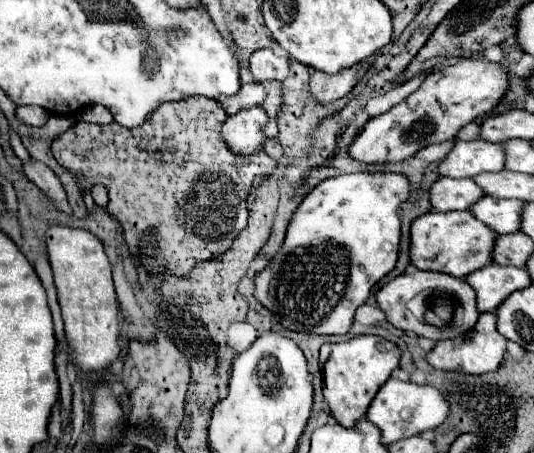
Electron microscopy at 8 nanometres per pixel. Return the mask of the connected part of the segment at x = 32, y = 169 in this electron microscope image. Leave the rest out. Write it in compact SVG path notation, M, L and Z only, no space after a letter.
M29 159L29 161L23 161L23 173L49 197L55 201L55 205L67 213L71 213L71 207L67 203L67 197L65 197L65 189L59 181L59 177L41 161L37 159Z

